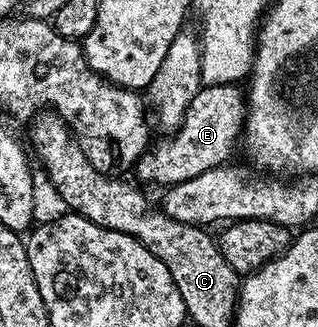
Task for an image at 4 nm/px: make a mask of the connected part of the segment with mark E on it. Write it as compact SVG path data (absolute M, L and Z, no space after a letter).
M241 84L203 85L196 99L192 99L182 126L163 136L166 138L158 146L155 144L138 158L137 180L169 187L188 179L196 179L196 175L204 175L204 171L214 169L217 165L227 164L233 158L230 156L233 155L234 148L237 145L239 148L240 138L246 128L247 104L248 97Z

